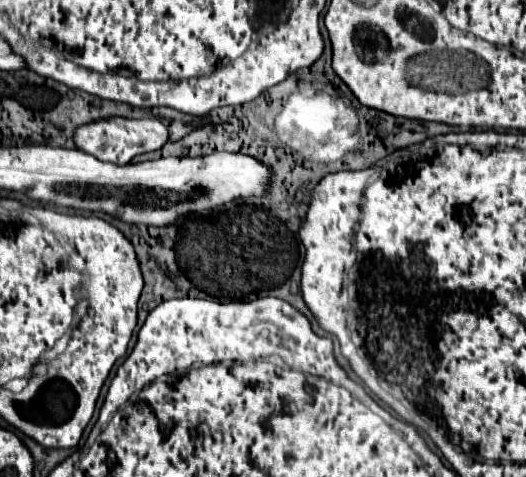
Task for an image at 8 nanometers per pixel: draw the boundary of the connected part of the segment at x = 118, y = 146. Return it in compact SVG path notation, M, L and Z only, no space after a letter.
M109 117L95 123L87 123L75 129L75 145L77 149L91 153L99 161L127 165L135 155L149 153L161 149L169 139L167 127L159 119L125 119L125 117Z

